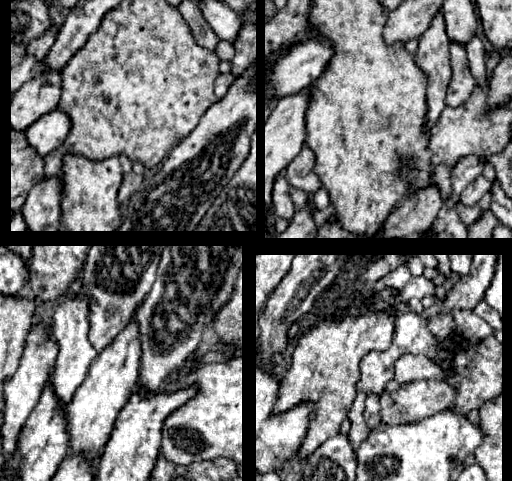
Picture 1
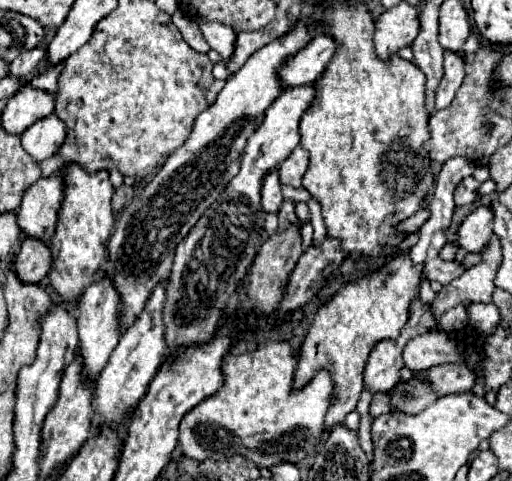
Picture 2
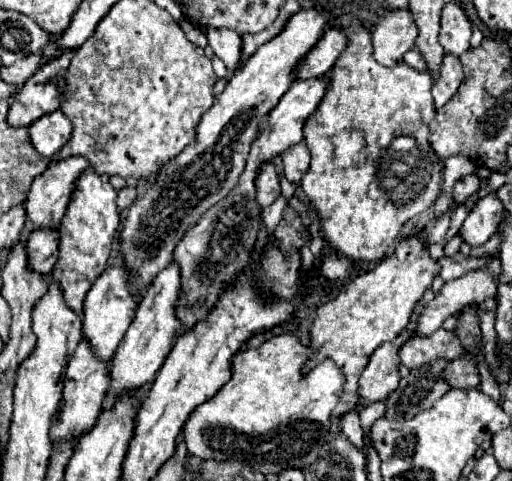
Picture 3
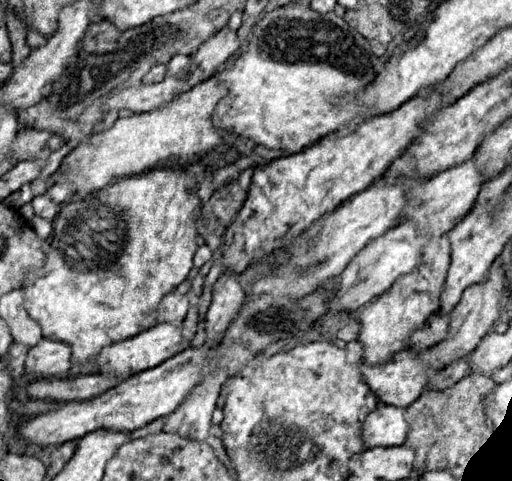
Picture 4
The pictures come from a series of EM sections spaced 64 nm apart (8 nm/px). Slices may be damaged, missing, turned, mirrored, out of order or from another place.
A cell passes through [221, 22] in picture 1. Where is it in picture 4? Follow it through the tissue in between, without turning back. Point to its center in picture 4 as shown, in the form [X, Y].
[192, 417]

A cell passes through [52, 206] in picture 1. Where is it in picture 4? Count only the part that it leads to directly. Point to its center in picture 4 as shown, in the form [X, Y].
[398, 382]

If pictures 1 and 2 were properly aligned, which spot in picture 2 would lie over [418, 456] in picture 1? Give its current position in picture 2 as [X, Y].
[429, 442]

